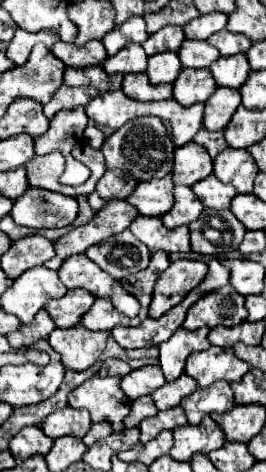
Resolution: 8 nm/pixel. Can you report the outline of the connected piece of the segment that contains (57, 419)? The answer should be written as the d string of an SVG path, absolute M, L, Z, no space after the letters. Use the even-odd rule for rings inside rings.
M64 407L60 411L54 411L52 415L48 415L42 423L42 431L50 437L50 439L58 439L64 435L72 435L72 437L84 437L90 429L92 421L88 411L84 409L72 409L72 407Z

